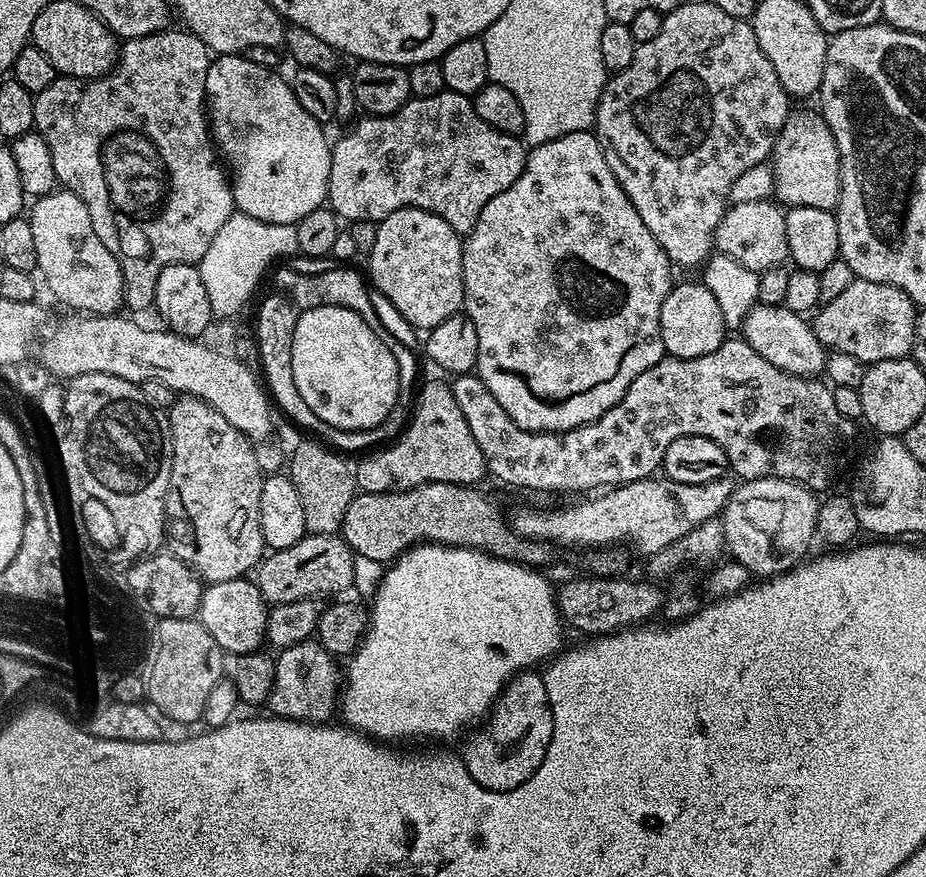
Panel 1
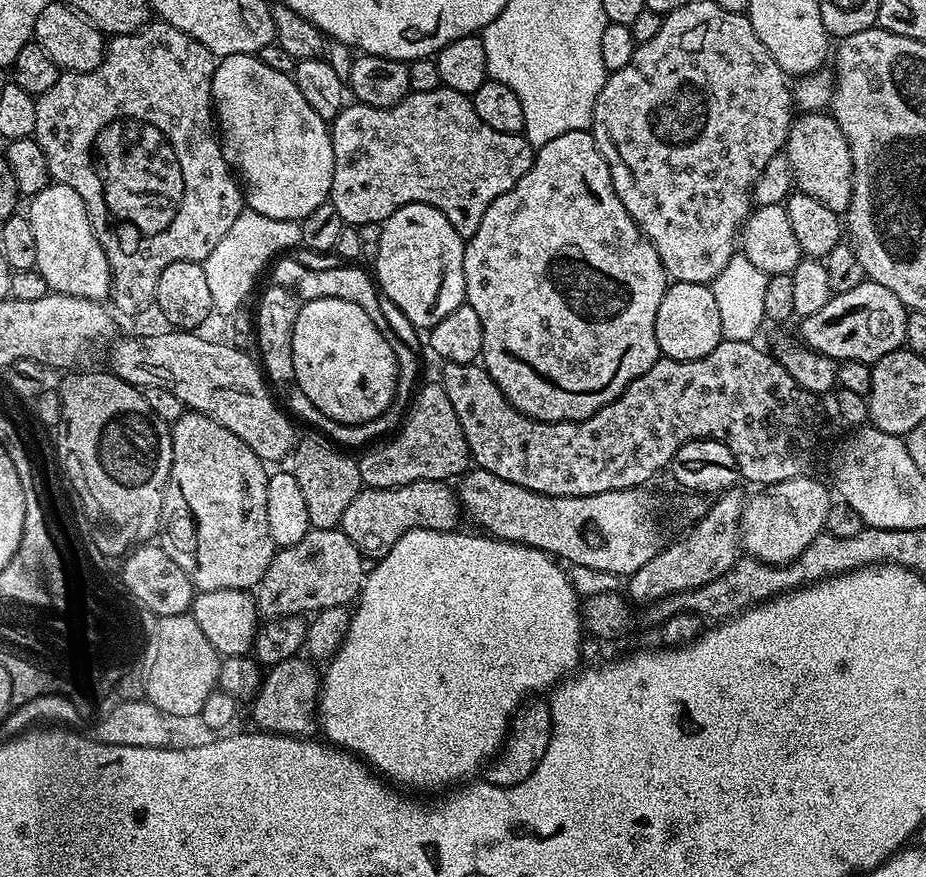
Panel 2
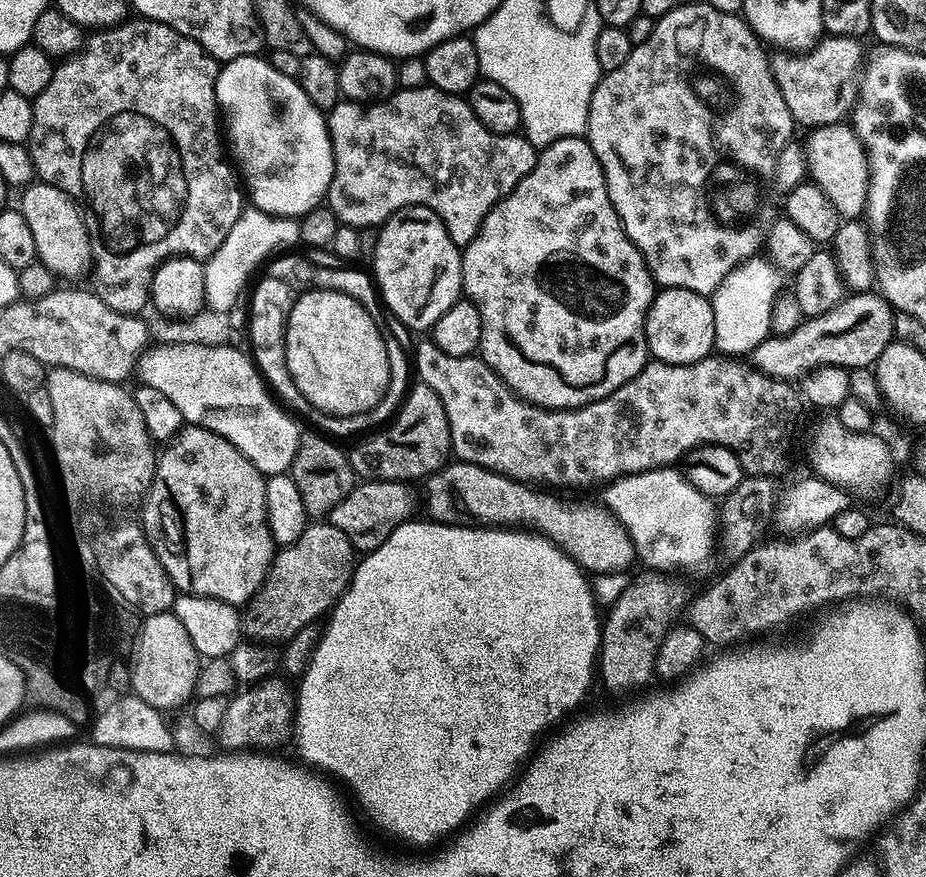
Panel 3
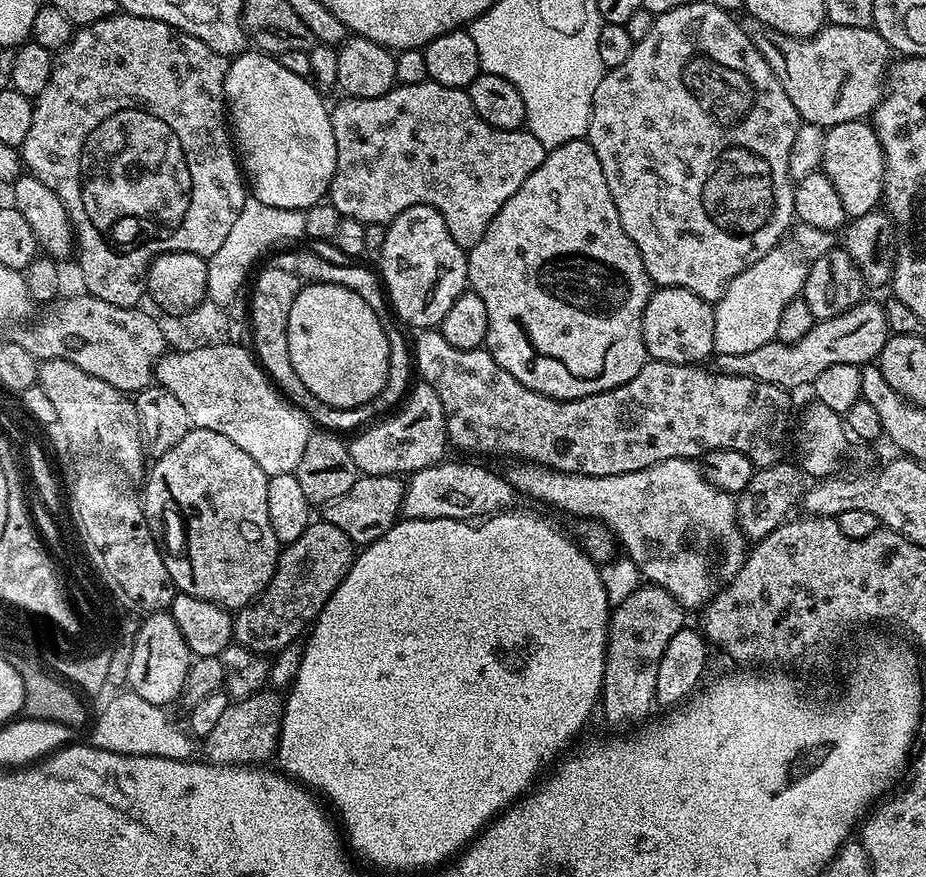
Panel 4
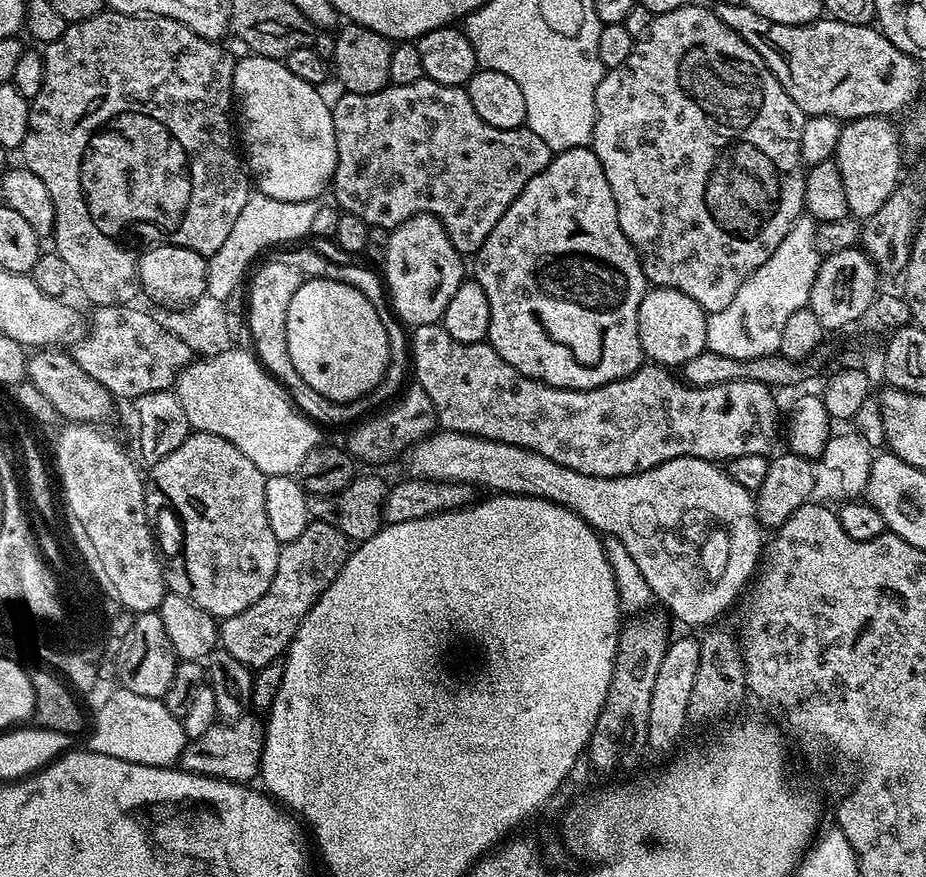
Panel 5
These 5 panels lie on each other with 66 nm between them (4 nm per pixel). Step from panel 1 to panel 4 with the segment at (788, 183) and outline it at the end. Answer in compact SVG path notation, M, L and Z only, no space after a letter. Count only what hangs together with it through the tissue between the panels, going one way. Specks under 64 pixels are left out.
M863 119L851 120L850 122L842 122L838 126L827 129L822 142L819 167L830 178L834 190L838 190L838 198L842 200L842 206L849 218L864 216L881 203L885 182L884 151L878 142L876 132L873 130L871 123L865 122Z

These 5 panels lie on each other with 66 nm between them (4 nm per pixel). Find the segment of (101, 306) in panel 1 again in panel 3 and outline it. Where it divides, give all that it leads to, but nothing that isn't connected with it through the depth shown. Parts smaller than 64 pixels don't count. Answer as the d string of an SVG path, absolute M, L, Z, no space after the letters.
M33 182L19 193L19 212L26 218L30 231L34 233L36 258L41 260L58 278L76 282L79 276L89 275L93 267L92 243L88 237L88 227L84 225L82 209L71 196L53 184Z

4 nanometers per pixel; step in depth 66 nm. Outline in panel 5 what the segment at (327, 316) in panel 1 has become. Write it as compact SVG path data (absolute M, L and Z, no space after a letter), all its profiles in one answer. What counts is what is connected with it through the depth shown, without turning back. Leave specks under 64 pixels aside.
M308 278L298 286L294 298L290 298L290 310L286 310L286 346L290 350L290 362L294 362L294 370L298 370L298 374L306 381L306 386L310 386L310 390L318 390L318 394L345 406L371 394L384 381L384 375L388 369L390 346L386 326L382 326L382 318L378 318L378 310L370 302L370 298L366 298L366 294L362 294L360 290L356 290L354 286L347 285L345 282Z

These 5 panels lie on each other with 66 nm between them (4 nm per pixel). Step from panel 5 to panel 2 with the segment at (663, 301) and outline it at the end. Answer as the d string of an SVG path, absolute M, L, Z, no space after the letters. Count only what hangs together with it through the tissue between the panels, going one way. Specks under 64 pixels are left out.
M681 280L669 283L662 306L658 306L658 314L654 318L654 334L658 338L661 357L670 360L706 358L706 354L710 354L710 350L714 350L714 346L724 339L718 302L714 302L711 287Z

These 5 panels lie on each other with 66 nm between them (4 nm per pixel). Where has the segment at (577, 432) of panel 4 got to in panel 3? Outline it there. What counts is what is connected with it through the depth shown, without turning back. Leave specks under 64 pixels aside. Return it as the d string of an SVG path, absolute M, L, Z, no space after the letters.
M424 338L424 341L421 342L420 345L416 348L416 356L414 352L414 372L416 372L419 379L426 386L430 386L434 390L434 394L438 394L438 398L442 398L442 406L446 410L446 418L448 419L448 425L450 426L450 436L452 438L452 449L454 451L454 456L457 461L463 462L465 464L477 464L478 466L482 466L483 468L489 468L490 470L494 470L498 474L502 474L503 476L509 476L511 480L521 480L523 484L531 484L533 486L547 486L552 490L564 490L560 488L588 488L591 484L600 484L599 486L607 485L609 482L613 480L619 480L621 476L633 476L634 474L638 474L639 472L649 472L650 470L654 470L655 468L667 468L669 466L675 465L677 462L683 461L684 457L688 455L689 452L692 451L693 448L700 447L701 444L721 444L723 448L730 449L733 454L738 458L738 462L740 465L744 467L745 473L750 476L767 476L769 478L776 478L776 475L779 472L784 472L788 468L788 455L792 452L792 435L796 432L796 423L800 420L800 404L802 405L802 396L799 391L796 392L792 389L793 385L789 383L787 380L776 380L773 376L767 376L765 372L760 372L755 366L751 363L745 362L740 358L733 358L728 354L713 354L711 356L706 357L705 360L699 360L698 362L694 362L693 364L664 364L660 360L652 360L649 364L642 369L642 371L637 374L634 378L630 378L630 382L626 382L622 386L618 386L618 390L614 390L610 395L606 398L602 398L598 402L594 402L593 404L587 404L585 408L540 408L536 404L529 404L526 400L521 400L519 396L516 395L515 392L512 391L511 388L508 388L502 382L502 378L500 375L496 373L495 370L485 362L479 355L473 354L471 356L451 356L450 354L446 354L442 350L438 350L436 345L432 343L431 339Z

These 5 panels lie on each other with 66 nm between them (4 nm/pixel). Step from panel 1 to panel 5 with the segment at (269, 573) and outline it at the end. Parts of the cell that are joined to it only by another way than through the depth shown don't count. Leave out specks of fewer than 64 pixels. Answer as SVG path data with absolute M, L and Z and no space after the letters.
M312 520L306 530L302 530L301 536L281 547L278 570L266 594L262 594L262 598L258 598L254 606L246 606L242 614L226 616L219 621L219 647L251 670L281 659L287 653L288 643L294 638L302 618L306 618L306 614L312 609L314 602L318 602L330 582L338 578L349 555L348 537L334 530L334 526L326 526L326 522Z

